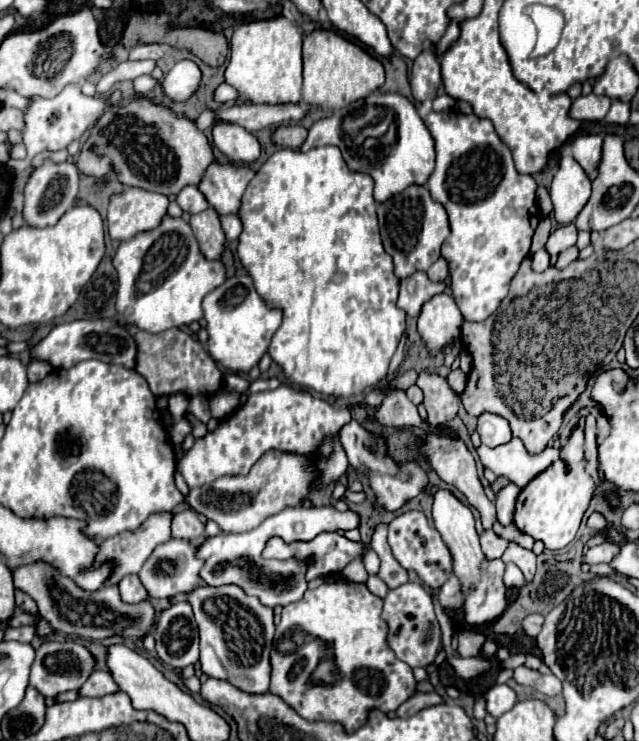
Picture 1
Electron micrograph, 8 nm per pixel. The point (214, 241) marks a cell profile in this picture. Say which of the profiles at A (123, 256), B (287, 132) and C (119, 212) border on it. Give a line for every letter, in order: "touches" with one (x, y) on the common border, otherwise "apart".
A: touches (200, 245)
B: apart
C: apart

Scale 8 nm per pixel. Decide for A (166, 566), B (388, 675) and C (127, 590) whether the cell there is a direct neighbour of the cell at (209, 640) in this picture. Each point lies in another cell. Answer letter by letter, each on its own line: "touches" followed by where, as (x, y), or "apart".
A: touches (192, 589)
B: touches (270, 657)
C: apart

